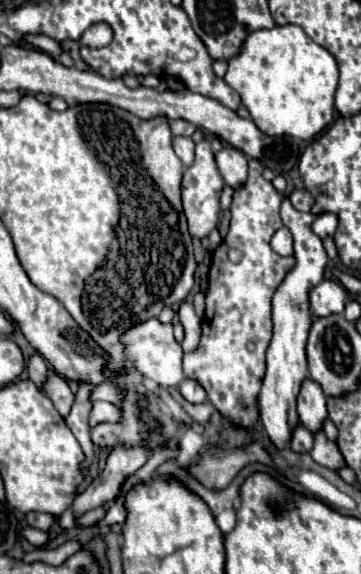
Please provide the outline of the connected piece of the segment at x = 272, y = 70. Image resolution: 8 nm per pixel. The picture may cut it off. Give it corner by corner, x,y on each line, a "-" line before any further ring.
283,25
283,27
273,27
273,29
259,29
253,31
237,57
229,61
229,69
225,75
225,83
233,87
243,105
249,109
253,123
269,135
289,135
297,139
313,139
319,133
323,133
331,123
333,123
333,99
335,99
335,89
337,89
337,61
335,57
317,45
313,39
305,35
305,31
297,25

